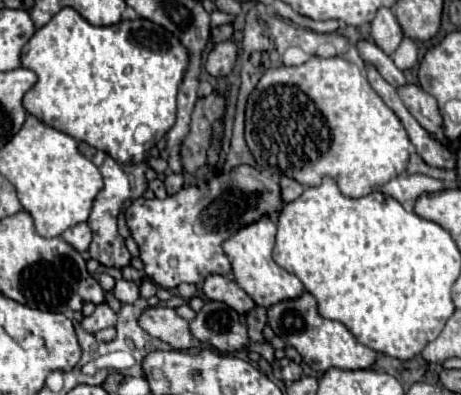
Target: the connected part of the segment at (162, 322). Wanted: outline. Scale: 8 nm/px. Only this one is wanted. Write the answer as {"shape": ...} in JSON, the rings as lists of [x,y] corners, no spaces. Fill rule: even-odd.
{"shape":[[[143,307],[139,325],[151,337],[165,341],[173,349],[189,349],[195,345],[189,323],[179,317],[171,307]]]}

